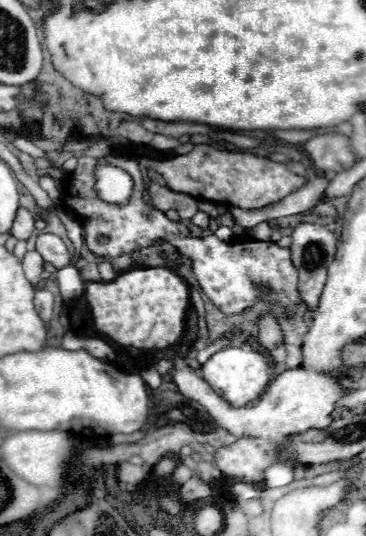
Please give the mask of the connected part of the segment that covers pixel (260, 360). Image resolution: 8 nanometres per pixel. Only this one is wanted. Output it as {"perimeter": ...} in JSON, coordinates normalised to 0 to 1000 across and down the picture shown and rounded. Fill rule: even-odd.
{"perimeter":[[[617,647],[617,651],[585,659],[552,681],[546,700],[634,759],[667,759],[667,756],[678,756],[678,748],[705,744],[705,737],[727,726],[727,718],[738,711],[738,681],[727,677],[721,662],[705,655],[689,655],[678,647]]]}

